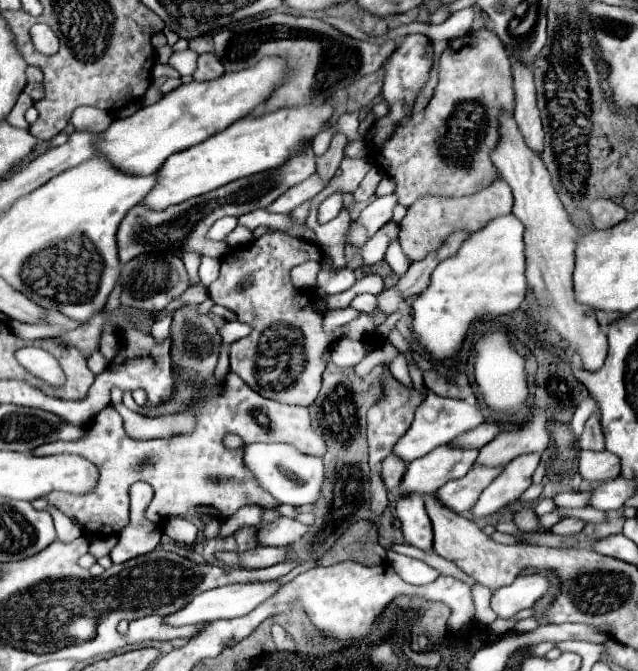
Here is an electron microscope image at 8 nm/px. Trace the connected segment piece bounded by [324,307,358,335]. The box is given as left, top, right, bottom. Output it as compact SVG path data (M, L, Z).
M346 307L346 309L338 309L338 311L326 311L324 313L324 331L330 335L334 333L334 329L338 329L340 325L346 325L348 321L352 321L358 315L356 309Z

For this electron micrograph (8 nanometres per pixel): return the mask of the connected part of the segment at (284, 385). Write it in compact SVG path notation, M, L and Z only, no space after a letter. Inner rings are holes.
M272 231L246 247L228 251L220 261L220 277L208 287L210 299L216 305L224 305L238 315L238 321L252 325L248 337L230 345L230 371L242 377L244 383L262 397L308 407L320 391L322 371L326 367L322 353L332 339L324 335L322 315L312 309L308 295L296 293L288 277L292 267L308 259L320 261L320 257L322 251L318 245L282 231ZM242 279L252 281L250 289L238 289Z

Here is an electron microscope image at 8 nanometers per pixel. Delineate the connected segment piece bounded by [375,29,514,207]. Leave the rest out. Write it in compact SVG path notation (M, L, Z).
M476 29L462 37L454 37L448 41L448 45L450 47L440 55L438 85L428 105L420 113L410 115L406 123L398 123L394 127L394 133L380 147L375 148L375 164L394 179L394 195L404 207L412 205L420 195L472 195L498 179L498 171L490 155L500 141L502 111L514 113L514 89L508 51L502 45L502 39L490 29Z

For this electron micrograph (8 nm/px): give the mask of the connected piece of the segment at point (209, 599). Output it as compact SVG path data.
M236 583L236 585L228 585L228 587L216 587L204 593L198 593L184 609L164 617L164 623L170 627L182 627L182 625L200 625L200 623L210 623L216 619L234 619L234 617L242 617L248 611L252 611L258 603L262 603L264 599L268 599L268 595L276 593L278 583Z

